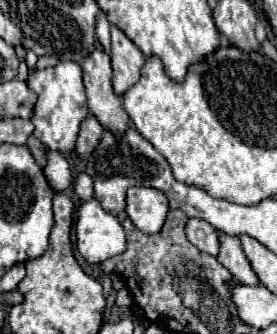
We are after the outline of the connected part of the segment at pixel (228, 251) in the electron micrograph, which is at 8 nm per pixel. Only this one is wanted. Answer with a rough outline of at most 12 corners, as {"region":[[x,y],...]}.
{"region":[[219,232],[217,260],[239,284],[259,286],[239,240]]}

